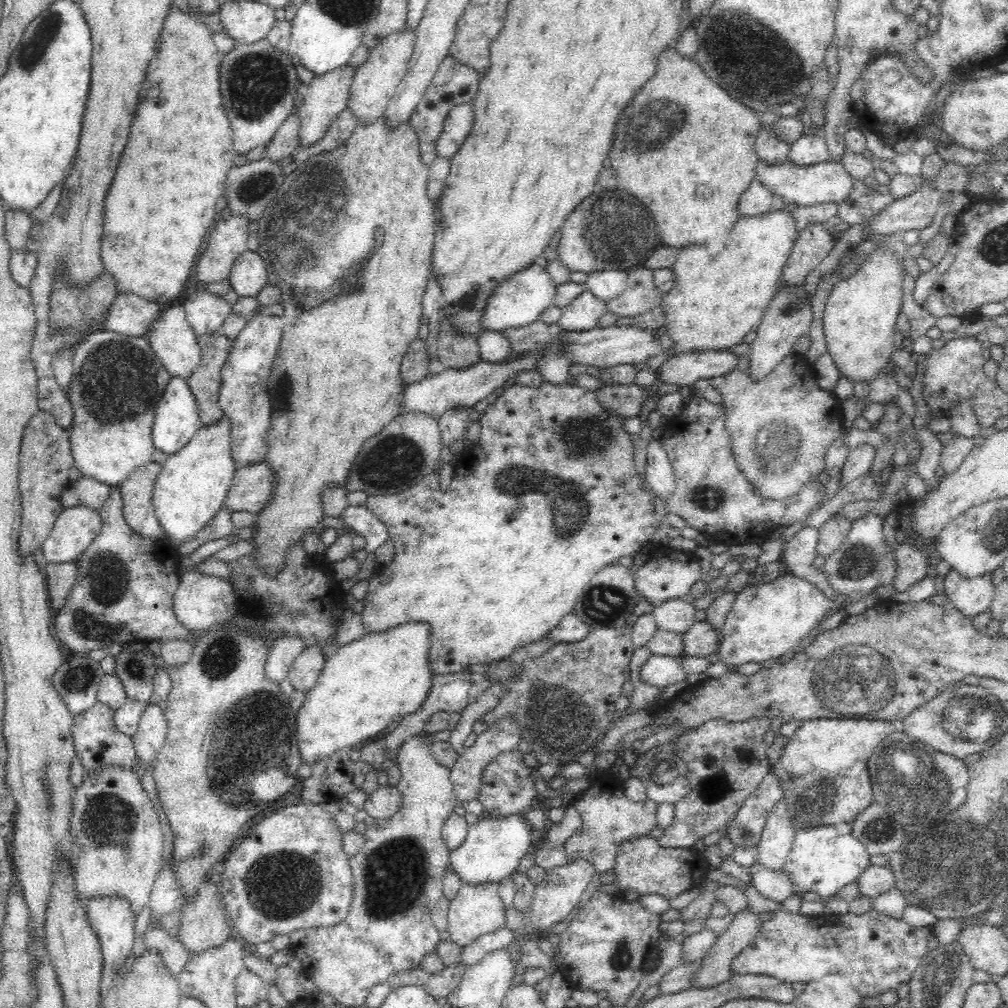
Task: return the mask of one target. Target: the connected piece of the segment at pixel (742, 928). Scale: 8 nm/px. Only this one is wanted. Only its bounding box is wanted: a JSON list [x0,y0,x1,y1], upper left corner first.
[694,906,764,987]

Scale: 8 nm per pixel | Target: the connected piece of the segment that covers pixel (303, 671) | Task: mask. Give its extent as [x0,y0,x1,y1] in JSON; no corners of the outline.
[287,645,325,696]

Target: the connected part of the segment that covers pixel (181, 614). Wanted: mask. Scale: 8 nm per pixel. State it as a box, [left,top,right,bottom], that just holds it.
[173,568,238,638]

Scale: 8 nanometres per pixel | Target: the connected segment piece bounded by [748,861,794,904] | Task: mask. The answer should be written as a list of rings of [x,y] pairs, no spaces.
[[[754,862],[748,866],[751,884],[760,892],[761,896],[782,904],[783,900],[793,893],[792,883],[782,870],[770,870],[768,867]]]

